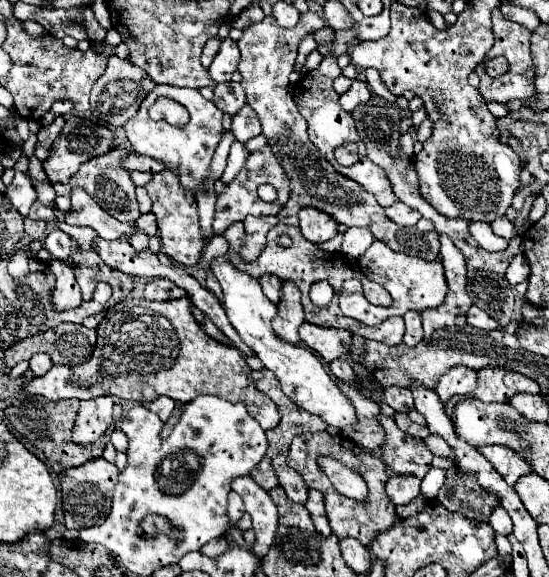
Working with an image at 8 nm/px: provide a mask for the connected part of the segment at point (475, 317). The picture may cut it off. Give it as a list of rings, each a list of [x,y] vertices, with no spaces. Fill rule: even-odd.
[[[469,307],[469,311],[467,311],[467,325],[483,329],[483,331],[493,331],[493,329],[499,327],[499,323],[493,317],[489,317],[485,311],[481,311],[479,307]]]

